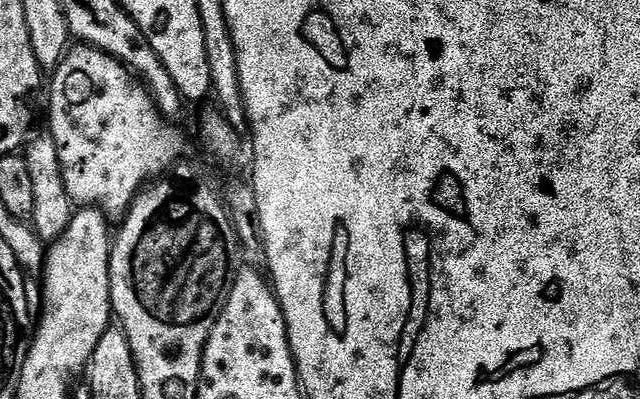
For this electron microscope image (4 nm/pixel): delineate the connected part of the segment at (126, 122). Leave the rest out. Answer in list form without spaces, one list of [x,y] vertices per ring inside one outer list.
[[[75,46],[64,53],[56,71],[52,73],[53,89],[49,92],[49,132],[48,135],[57,148],[58,162],[61,167],[62,180],[65,183],[65,190],[69,195],[72,203],[77,206],[92,206],[101,209],[109,218],[124,217],[133,204],[137,193],[146,187],[154,178],[168,173],[182,159],[185,152],[185,136],[180,132],[180,127],[167,126],[167,121],[160,115],[153,101],[150,100],[150,94],[146,85],[129,68],[113,56],[106,52],[101,52],[97,48],[88,46]]]

